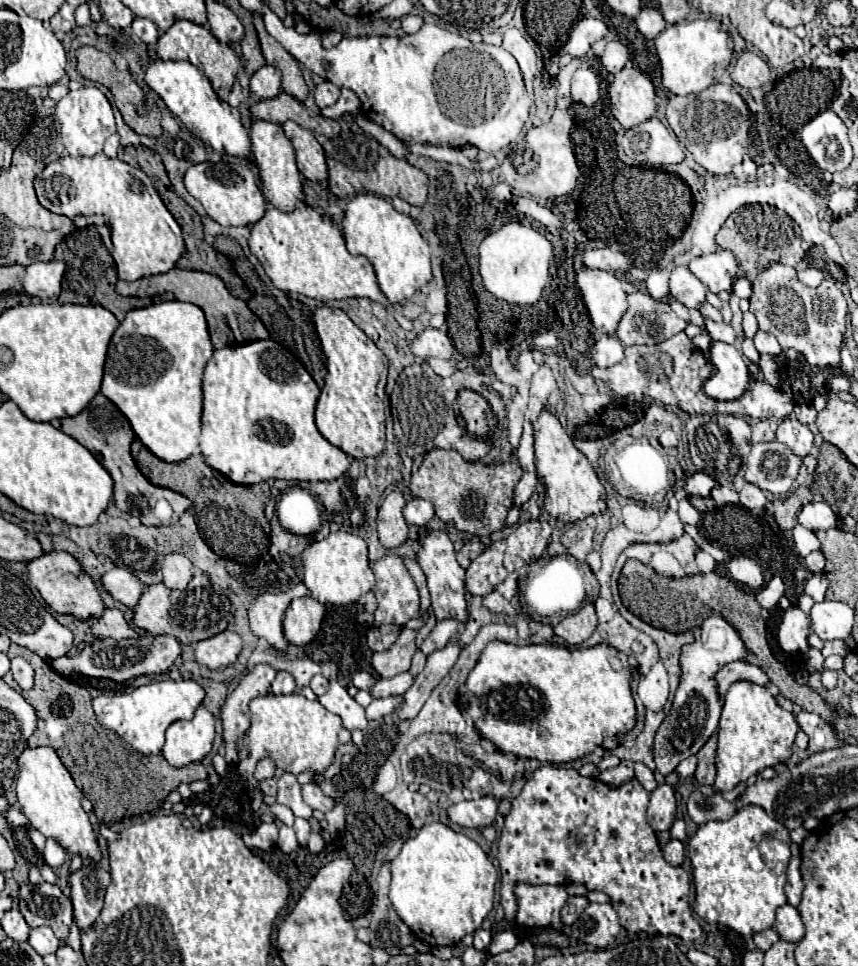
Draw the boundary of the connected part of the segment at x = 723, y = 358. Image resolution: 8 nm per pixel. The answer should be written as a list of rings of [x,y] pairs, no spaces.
[[[714,341],[710,347],[710,361],[716,371],[704,383],[706,395],[720,401],[732,401],[742,397],[752,379],[744,355],[734,345]]]

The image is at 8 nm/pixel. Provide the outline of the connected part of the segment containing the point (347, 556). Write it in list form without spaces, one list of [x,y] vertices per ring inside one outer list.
[[[336,531],[322,541],[314,541],[304,553],[304,585],[312,597],[324,605],[350,605],[356,603],[374,587],[374,573],[370,569],[366,541],[358,535]]]

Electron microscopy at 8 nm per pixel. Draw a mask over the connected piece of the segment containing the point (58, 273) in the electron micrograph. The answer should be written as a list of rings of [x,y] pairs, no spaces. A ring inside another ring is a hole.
[[[62,261],[28,265],[26,275],[24,275],[24,291],[28,295],[40,297],[40,299],[58,297],[62,291],[64,269],[66,269],[66,265]]]

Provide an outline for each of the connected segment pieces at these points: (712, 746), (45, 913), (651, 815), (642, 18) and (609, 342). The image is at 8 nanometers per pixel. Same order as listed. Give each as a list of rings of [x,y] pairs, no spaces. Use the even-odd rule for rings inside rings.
[[[712,735],[706,741],[706,745],[696,753],[698,765],[696,765],[696,771],[694,771],[694,779],[700,785],[712,785],[714,783],[714,751],[716,751],[716,743],[718,743],[718,737]]]
[[[22,883],[18,899],[20,913],[30,927],[48,925],[60,941],[68,937],[72,925],[72,903],[68,897],[64,897],[60,887],[50,883]]]
[[[676,771],[666,777],[664,785],[658,785],[650,793],[650,805],[648,805],[648,823],[650,827],[660,833],[668,831],[676,818],[676,797],[674,786],[679,781]]]
[[[644,7],[640,11],[640,15],[636,17],[636,25],[638,25],[638,31],[646,39],[654,39],[666,27],[666,21],[664,21],[664,17],[662,17],[662,13],[658,9]]]
[[[600,337],[592,349],[592,359],[602,369],[612,367],[624,359],[624,347],[616,337]]]

